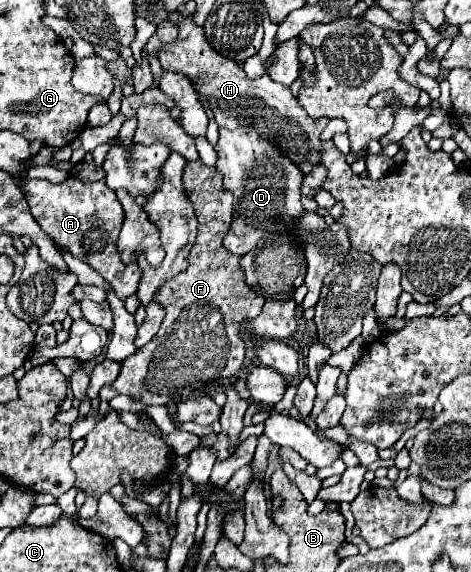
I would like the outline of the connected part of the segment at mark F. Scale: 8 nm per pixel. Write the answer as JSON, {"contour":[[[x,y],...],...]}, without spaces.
{"contour":[[[201,161],[187,163],[183,183],[199,221],[189,265],[153,297],[165,307],[165,319],[157,335],[121,363],[119,377],[99,391],[101,401],[111,401],[119,393],[131,393],[131,397],[141,399],[145,405],[177,403],[203,383],[233,377],[245,359],[245,353],[237,353],[243,343],[241,321],[261,313],[263,297],[245,287],[241,257],[223,247],[233,213],[233,195],[221,187],[219,171]]]}

